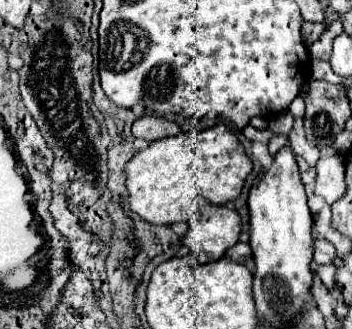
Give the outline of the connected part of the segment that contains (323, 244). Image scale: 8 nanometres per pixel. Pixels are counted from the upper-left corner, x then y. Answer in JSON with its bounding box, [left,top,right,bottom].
[314,239,336,263]

